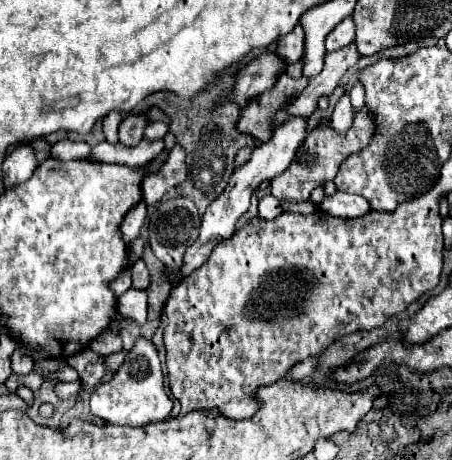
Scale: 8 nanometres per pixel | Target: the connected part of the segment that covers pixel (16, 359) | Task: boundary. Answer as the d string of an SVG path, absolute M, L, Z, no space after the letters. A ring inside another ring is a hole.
M15 349L11 355L11 367L15 373L27 375L27 373L35 371L35 361L31 357L25 357L25 353L21 353L21 349Z

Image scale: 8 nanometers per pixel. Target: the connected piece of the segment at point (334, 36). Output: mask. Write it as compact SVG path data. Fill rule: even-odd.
M347 17L327 35L325 47L327 47L327 51L337 51L337 49L353 43L353 39L355 39L355 25L353 25L353 19Z

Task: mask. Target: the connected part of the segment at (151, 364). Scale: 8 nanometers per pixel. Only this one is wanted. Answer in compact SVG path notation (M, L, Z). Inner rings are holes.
M143 337L137 339L135 347L129 351L123 365L111 377L111 381L99 385L91 393L91 413L111 425L145 427L149 423L167 419L171 409L173 409L173 403L163 389L163 373L161 373L157 349L151 341Z

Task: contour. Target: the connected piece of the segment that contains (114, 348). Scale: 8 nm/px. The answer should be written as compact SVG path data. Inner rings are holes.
M103 331L99 333L91 343L89 347L99 353L99 355L111 355L111 353L117 353L123 349L123 343L121 343L121 337L111 333L111 331Z

